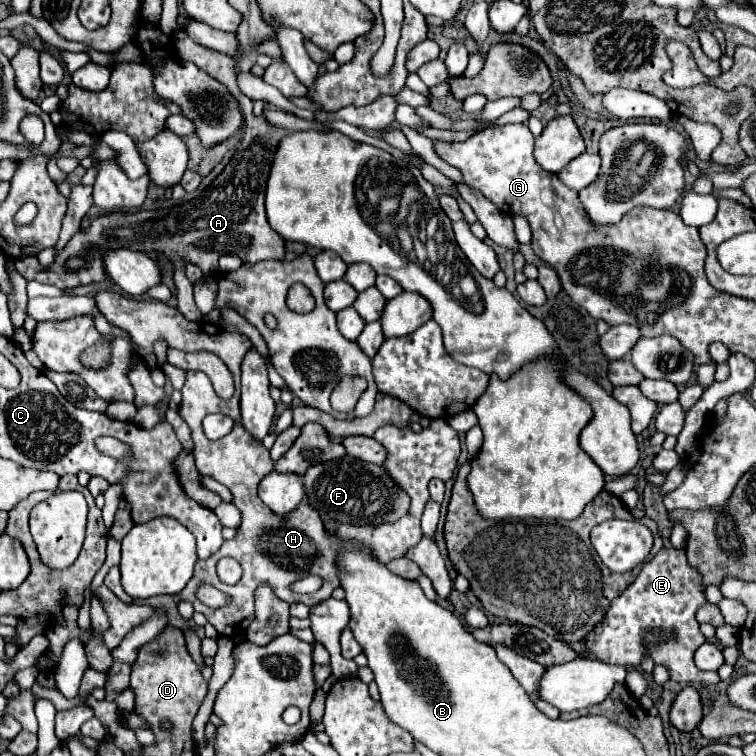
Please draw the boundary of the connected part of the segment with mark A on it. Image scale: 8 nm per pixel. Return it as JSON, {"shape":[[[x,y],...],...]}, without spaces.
{"shape":[[[246,112],[246,130],[240,148],[234,152],[226,168],[196,198],[172,208],[104,214],[96,218],[88,230],[78,230],[70,238],[64,250],[56,256],[52,268],[42,268],[36,258],[18,258],[18,274],[26,280],[38,280],[66,290],[106,280],[108,274],[102,258],[102,252],[106,250],[132,248],[138,252],[154,252],[174,266],[178,310],[186,320],[202,320],[204,316],[192,296],[192,282],[185,275],[186,264],[196,264],[206,274],[214,274],[218,272],[218,258],[224,254],[234,254],[248,264],[284,258],[284,240],[270,228],[264,214],[264,192],[274,154],[286,134],[284,128],[270,124],[264,116],[252,116],[252,112]]]}

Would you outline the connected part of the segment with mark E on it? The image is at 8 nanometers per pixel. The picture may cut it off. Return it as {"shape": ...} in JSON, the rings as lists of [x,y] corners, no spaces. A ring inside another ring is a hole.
{"shape":[[[662,548],[650,564],[644,564],[638,578],[612,600],[604,614],[604,620],[594,626],[594,630],[584,638],[586,650],[580,658],[598,660],[604,664],[618,664],[626,668],[638,668],[648,654],[654,664],[662,664],[670,672],[670,680],[678,684],[712,686],[718,684],[718,672],[702,672],[696,668],[692,656],[696,648],[704,642],[700,626],[696,622],[696,610],[708,600],[702,592],[702,574],[690,566],[684,550]],[[648,628],[660,628],[662,640],[654,646],[644,644],[644,634]]]}

